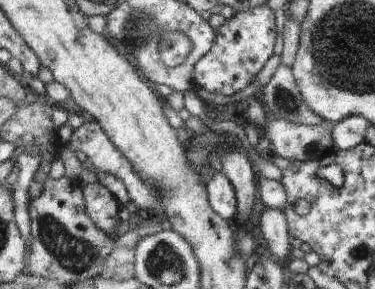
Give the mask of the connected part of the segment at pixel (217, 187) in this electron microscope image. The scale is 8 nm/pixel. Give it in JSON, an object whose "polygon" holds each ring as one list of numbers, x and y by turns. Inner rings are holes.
{"polygon":[[216,172,205,187,212,210,224,220,234,220,237,213,237,198,228,177,222,172]]}

